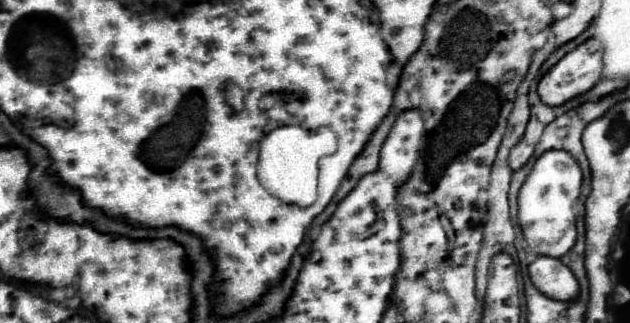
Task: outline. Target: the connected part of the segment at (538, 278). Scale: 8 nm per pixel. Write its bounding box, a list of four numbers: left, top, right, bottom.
[530,257,580,301]

